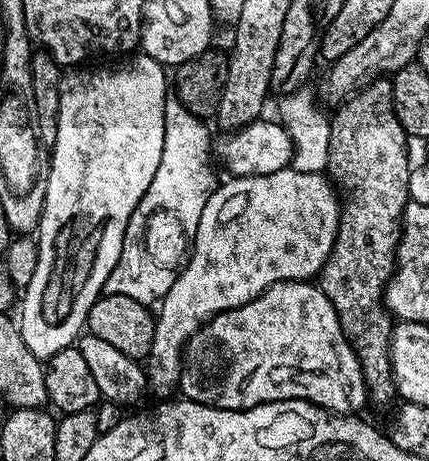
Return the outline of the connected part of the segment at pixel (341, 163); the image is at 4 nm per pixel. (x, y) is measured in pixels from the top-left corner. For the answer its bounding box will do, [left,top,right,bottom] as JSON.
[317,79,413,405]

